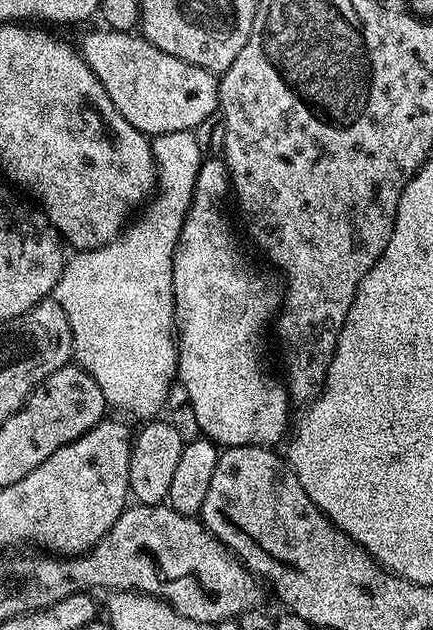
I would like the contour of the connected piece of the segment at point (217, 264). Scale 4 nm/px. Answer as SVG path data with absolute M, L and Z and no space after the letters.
M207 157L201 166L195 178L195 188L191 204L187 210L185 221L181 225L181 233L178 241L175 242L175 256L173 257L173 293L175 294L175 325L174 334L177 336L177 379L185 385L185 393L189 404L189 411L195 414L195 423L200 427L202 434L210 439L212 443L220 448L229 447L271 447L279 443L289 431L289 424L292 422L291 410L293 404L287 394L287 388L284 380L270 373L266 363L263 361L263 334L267 331L267 326L271 323L275 311L280 310L281 295L275 292L274 285L267 275L262 275L259 271L254 271L247 264L245 256L239 252L239 243L235 240L235 235L231 232L231 223L227 220L227 215L223 212L223 202L229 199L229 180L227 177L227 165L219 157Z

